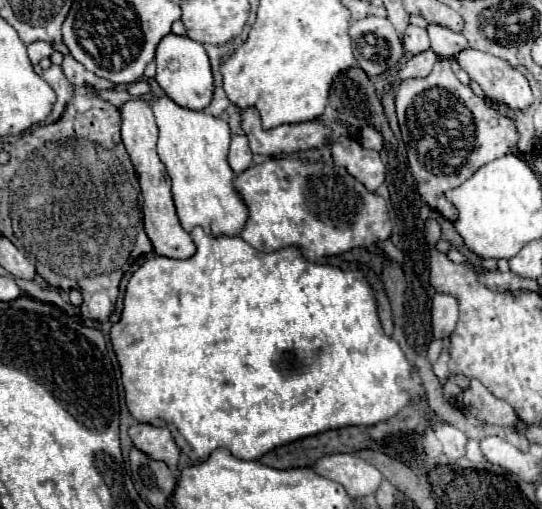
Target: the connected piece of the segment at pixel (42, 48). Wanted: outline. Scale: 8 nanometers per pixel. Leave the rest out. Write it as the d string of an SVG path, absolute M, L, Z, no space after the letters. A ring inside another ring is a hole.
M36 41L29 44L29 47L27 47L27 52L32 64L37 65L43 58L50 57L53 53L53 49L49 43Z

